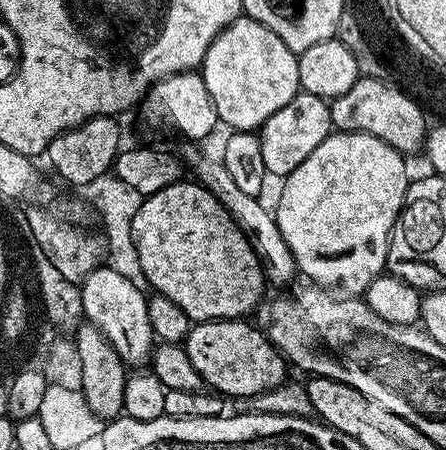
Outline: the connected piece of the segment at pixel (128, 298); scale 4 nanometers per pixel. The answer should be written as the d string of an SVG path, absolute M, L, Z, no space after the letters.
M100 266L80 281L82 314L97 326L108 342L120 354L122 363L138 370L149 361L155 347L154 331L148 322L147 293L142 293L128 277L114 268Z

